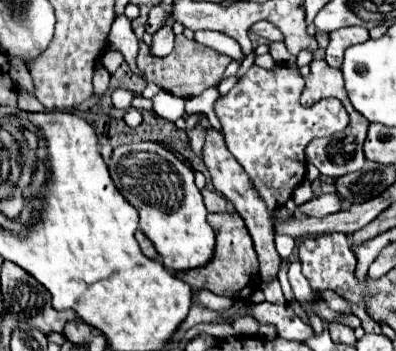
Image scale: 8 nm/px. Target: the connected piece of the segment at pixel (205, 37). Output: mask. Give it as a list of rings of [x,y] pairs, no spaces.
[[[195,31],[195,41],[203,43],[203,45],[211,45],[211,49],[215,49],[217,53],[225,53],[225,55],[229,55],[233,59],[241,59],[243,57],[241,47],[231,37],[225,37],[223,33],[217,33],[217,31]]]

